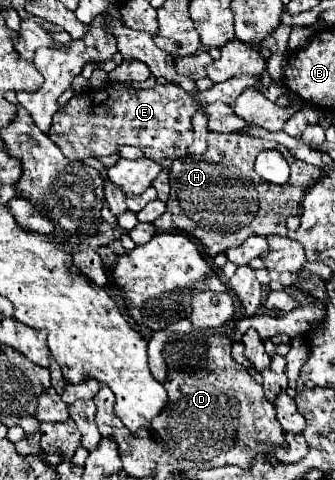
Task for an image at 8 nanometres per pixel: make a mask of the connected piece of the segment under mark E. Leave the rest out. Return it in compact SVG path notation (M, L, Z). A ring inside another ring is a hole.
M230 77L230 81L218 83L212 89L198 91L194 95L188 95L172 83L156 85L154 89L142 91L124 87L122 83L110 83L106 89L74 95L68 105L54 115L48 137L72 161L82 161L90 155L112 155L120 145L134 145L140 147L148 159L154 159L168 169L174 159L186 157L186 147L192 143L190 119L200 105L212 101L232 105L244 89L258 83L260 77Z

